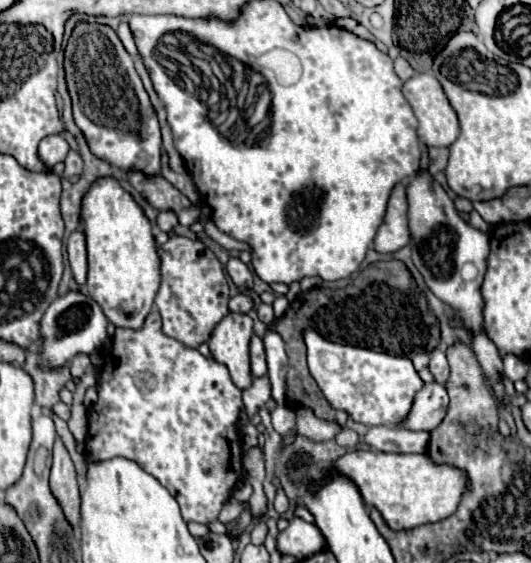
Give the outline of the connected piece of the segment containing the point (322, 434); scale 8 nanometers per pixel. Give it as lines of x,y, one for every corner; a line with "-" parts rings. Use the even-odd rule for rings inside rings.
299,406
297,410
297,432
315,440
315,442
323,442
323,440
333,440
339,430
343,428
339,422
331,422
331,420
323,420
323,418
317,418
313,414
313,410
305,408
305,406

